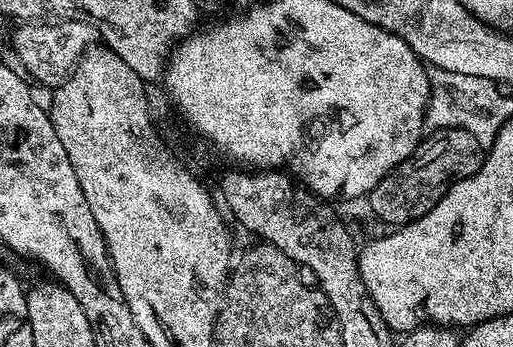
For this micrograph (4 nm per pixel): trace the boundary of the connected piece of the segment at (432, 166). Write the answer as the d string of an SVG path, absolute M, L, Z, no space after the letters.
M451 127L448 130L437 130L428 133L420 141L419 147L406 160L397 164L397 168L390 170L371 189L370 194L365 199L366 205L371 205L372 212L381 221L388 222L388 227L408 226L413 220L425 216L425 212L429 212L429 208L433 208L433 204L437 204L441 200L441 196L445 196L445 192L453 183L458 182L460 178L470 176L473 172L477 172L481 168L484 157L485 151L481 144L469 132L463 131L461 128Z

